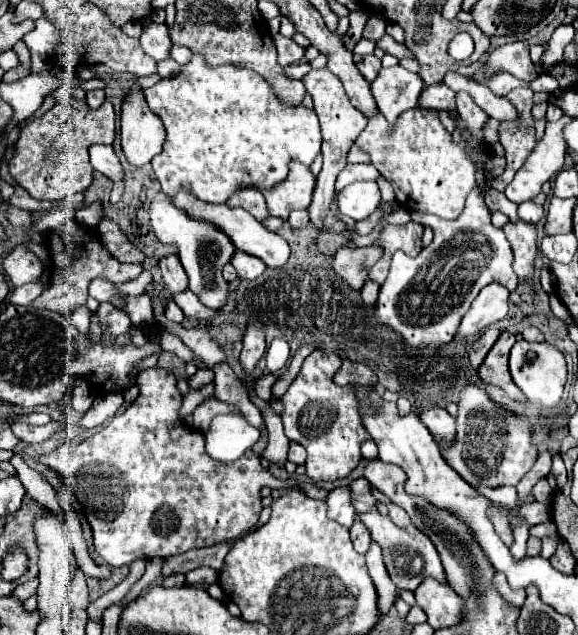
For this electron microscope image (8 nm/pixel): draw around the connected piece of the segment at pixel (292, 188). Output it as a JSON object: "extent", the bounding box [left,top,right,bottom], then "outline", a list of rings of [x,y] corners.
{"extent":[262,163,314,219],"outline":[[[290,163],[290,175],[286,183],[280,183],[274,191],[262,191],[266,195],[266,205],[272,217],[288,219],[292,209],[308,209],[312,191],[314,191],[314,175],[310,175],[308,167],[302,163]]]}

